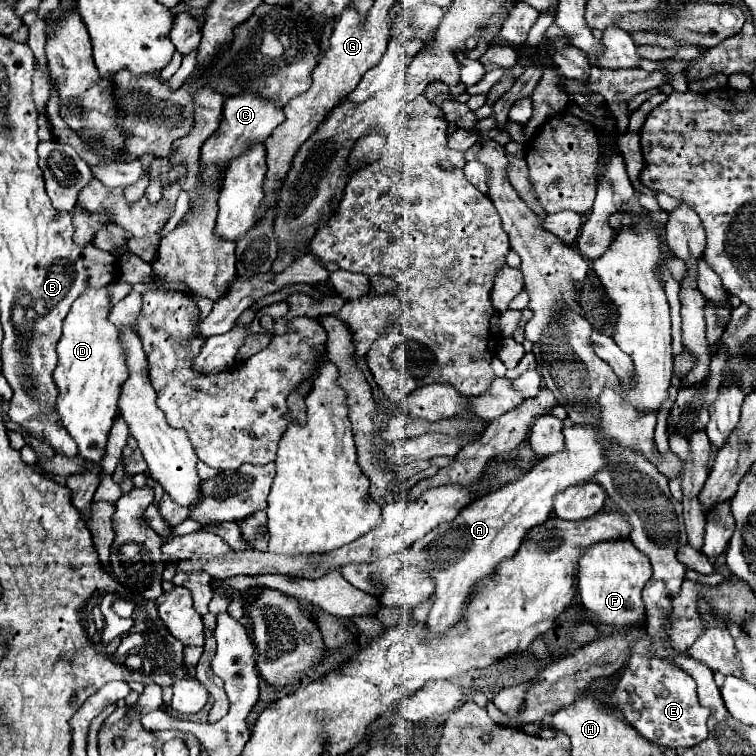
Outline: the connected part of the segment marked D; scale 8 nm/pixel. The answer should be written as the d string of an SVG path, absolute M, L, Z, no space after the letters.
M88 287L72 305L68 317L64 319L64 329L62 329L62 339L58 343L58 367L54 371L54 381L60 389L58 401L56 401L56 411L66 427L66 431L72 435L72 439L78 445L78 455L82 455L88 461L98 463L104 453L106 453L106 443L108 443L108 433L114 423L114 417L118 413L118 391L122 389L122 383L126 381L126 357L122 351L122 339L118 339L118 327L108 321L112 303L108 291L102 289L92 289Z

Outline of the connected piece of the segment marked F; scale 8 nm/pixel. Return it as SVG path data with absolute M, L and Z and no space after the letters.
M600 541L582 549L578 567L578 593L582 605L598 625L634 627L646 623L642 589L652 575L650 561L630 541Z

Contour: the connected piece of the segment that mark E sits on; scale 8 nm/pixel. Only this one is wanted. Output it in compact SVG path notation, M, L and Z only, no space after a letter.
M632 657L606 707L610 711L616 711L618 707L624 719L636 731L640 731L648 741L662 747L694 747L708 735L706 719L710 711L698 703L694 679L682 669L668 665L668 659Z

